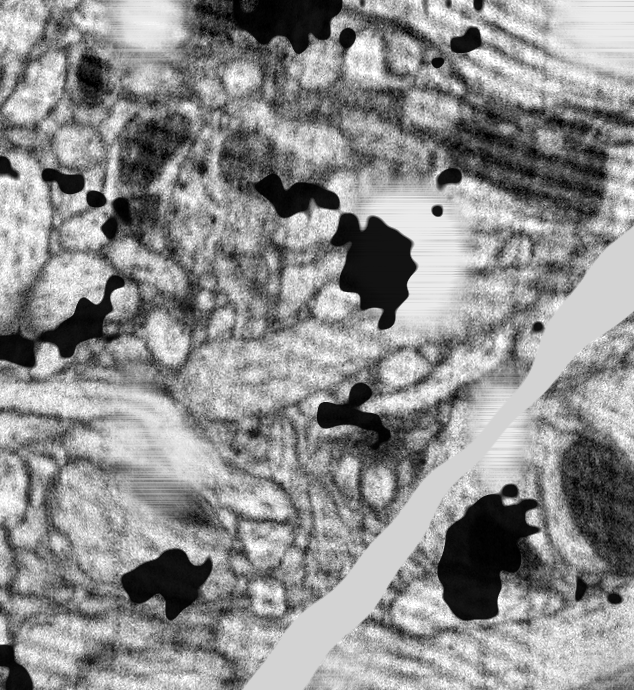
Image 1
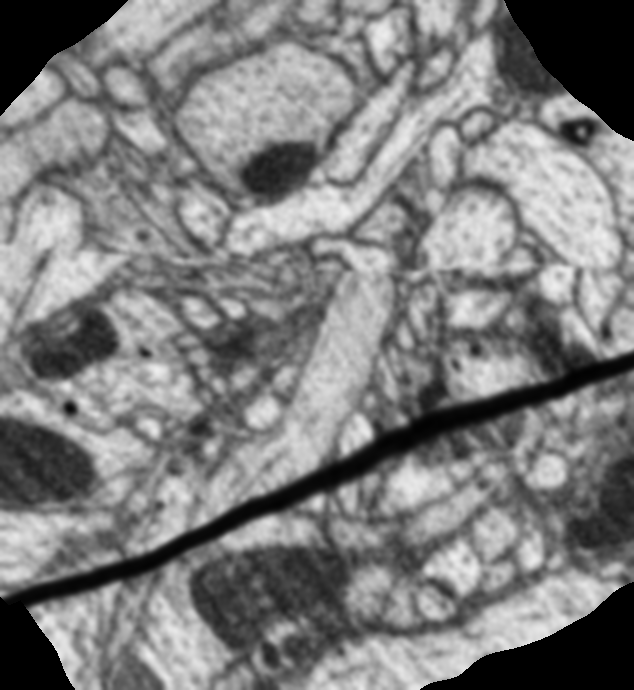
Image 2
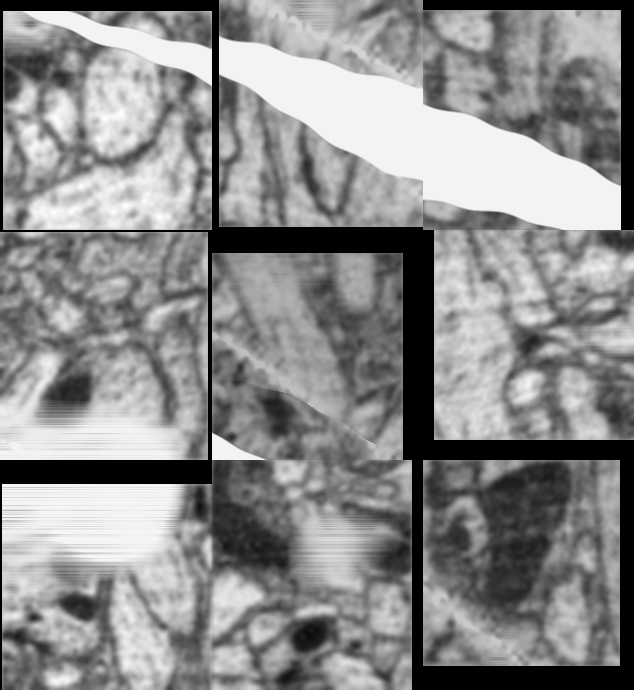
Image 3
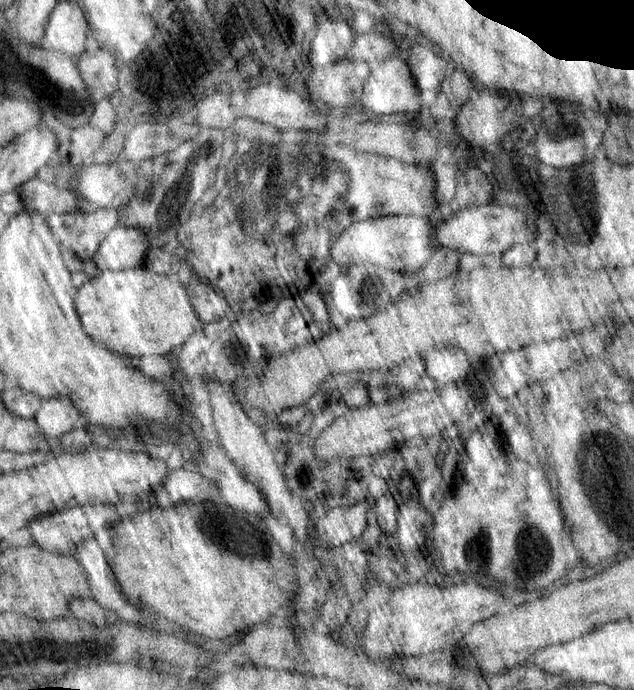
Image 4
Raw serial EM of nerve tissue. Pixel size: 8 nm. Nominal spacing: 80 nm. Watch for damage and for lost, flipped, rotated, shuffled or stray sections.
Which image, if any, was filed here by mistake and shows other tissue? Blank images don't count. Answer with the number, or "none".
none

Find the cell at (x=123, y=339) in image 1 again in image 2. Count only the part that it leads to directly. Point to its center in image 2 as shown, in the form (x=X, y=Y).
(x=384, y=222)

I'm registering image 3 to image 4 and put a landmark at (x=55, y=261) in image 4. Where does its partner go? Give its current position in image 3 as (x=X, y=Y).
(x=73, y=184)

